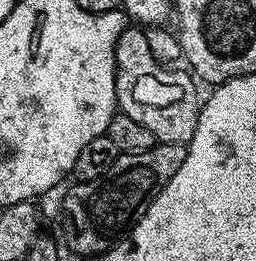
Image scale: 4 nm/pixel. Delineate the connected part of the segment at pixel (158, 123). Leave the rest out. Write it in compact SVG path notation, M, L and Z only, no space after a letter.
M127 26L125 30L120 34L120 38L116 44L116 94L118 95L118 108L124 114L128 114L128 118L132 118L136 122L140 122L140 126L145 126L146 129L152 130L155 141L159 144L184 144L189 145L190 139L196 134L196 126L198 125L198 109L200 107L200 96L198 100L198 88L195 77L191 75L189 71L183 70L183 72L177 72L176 67L167 66L165 63L161 63L156 58L155 54L152 54L152 49L148 44L148 38L146 32L138 26Z

